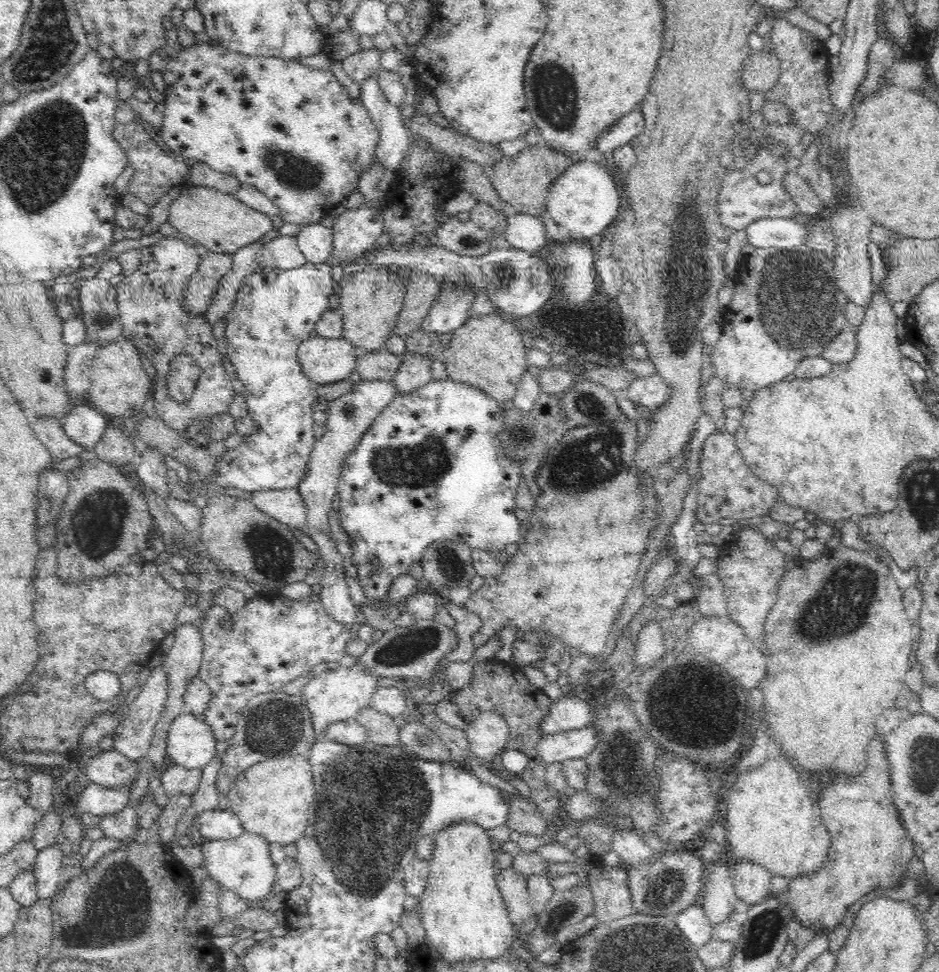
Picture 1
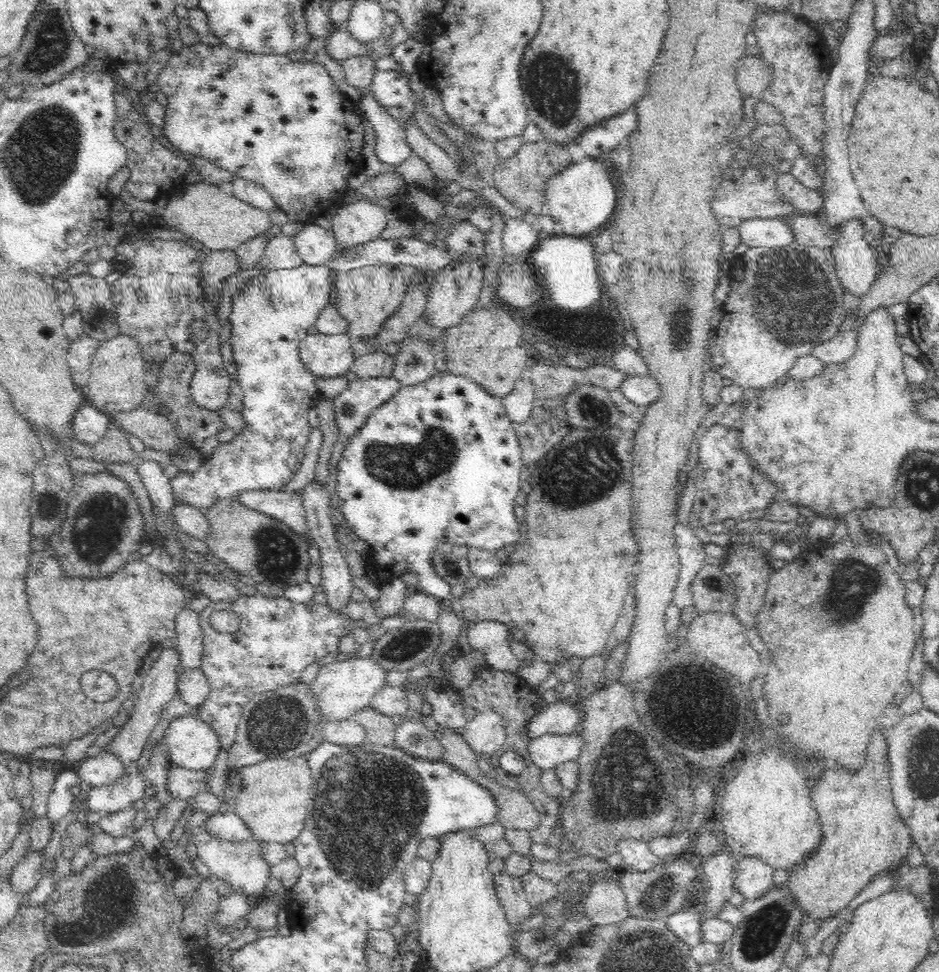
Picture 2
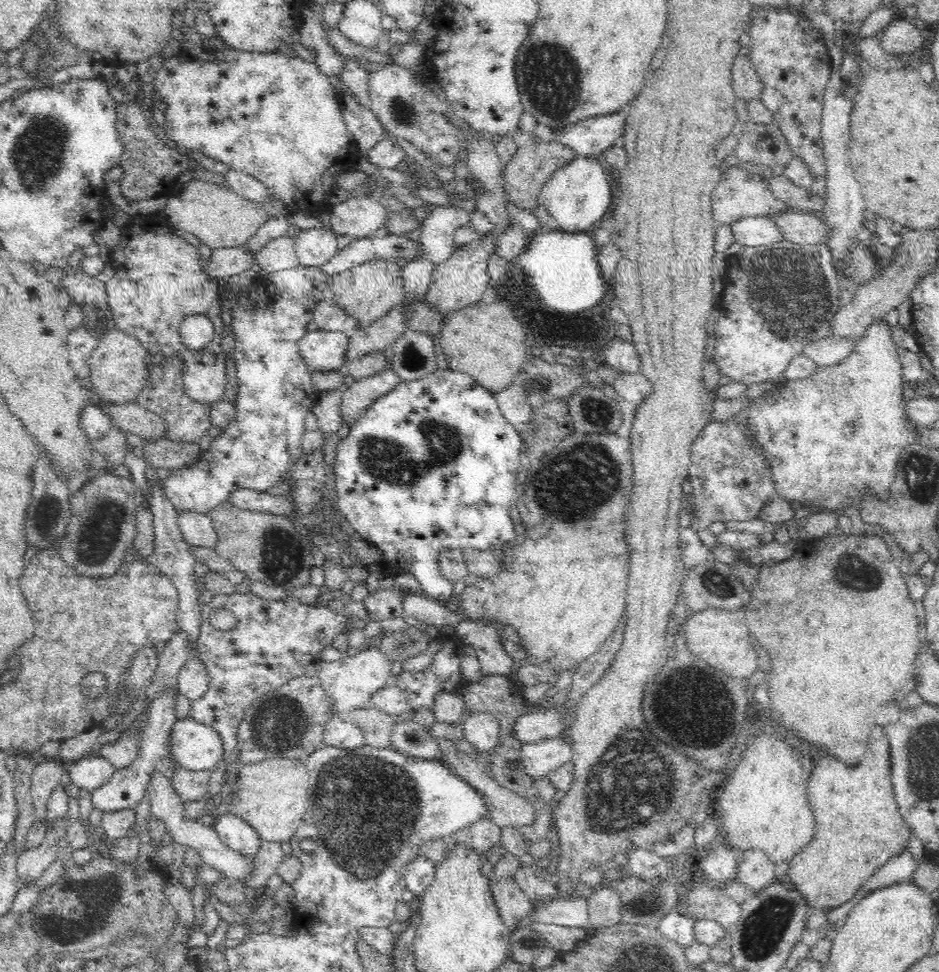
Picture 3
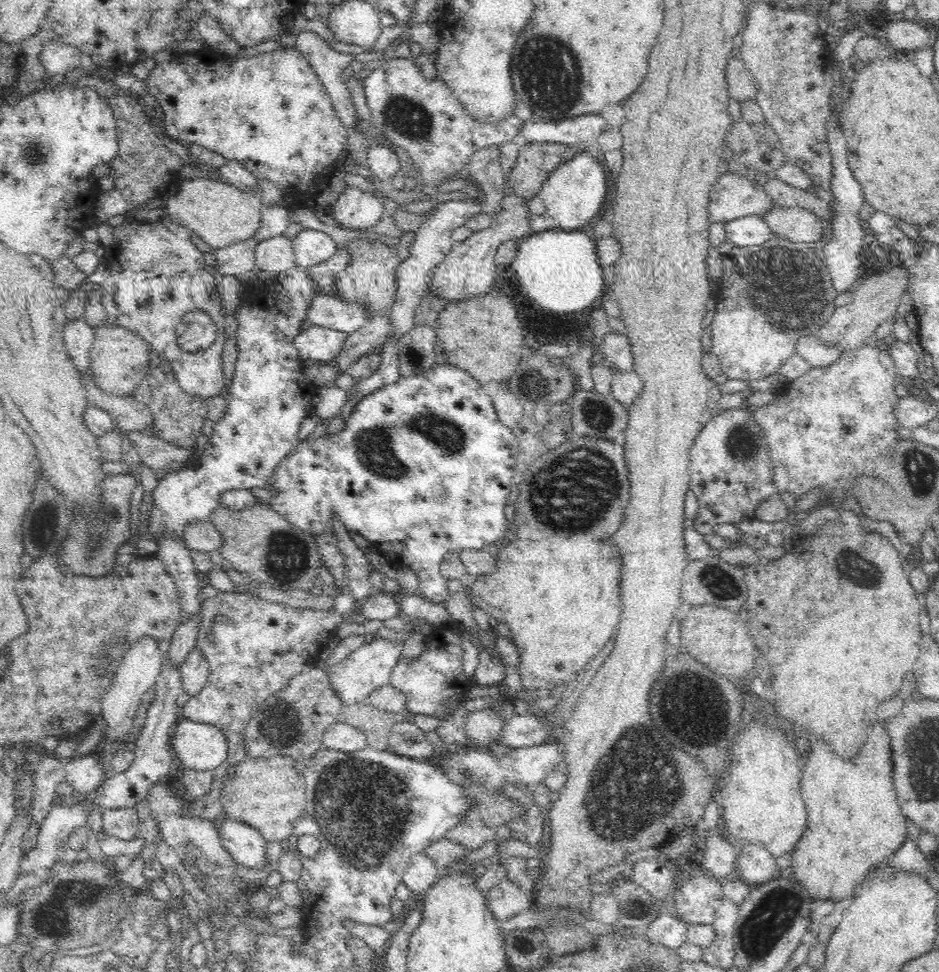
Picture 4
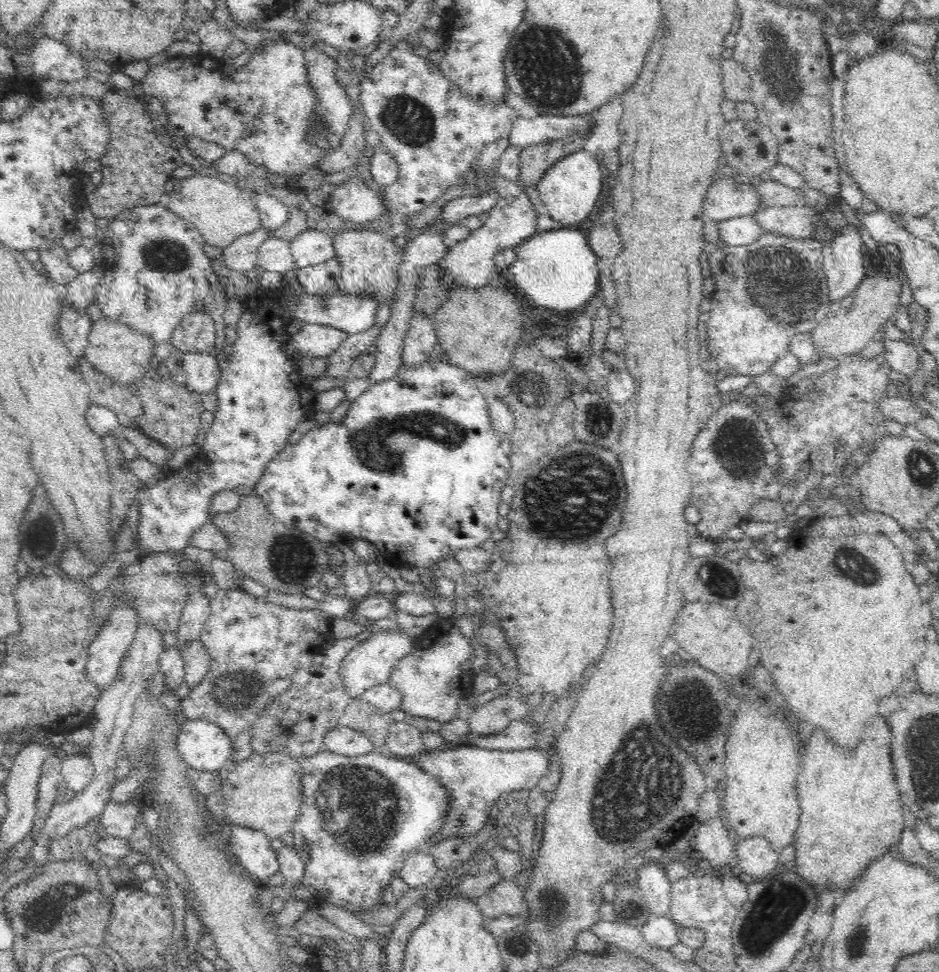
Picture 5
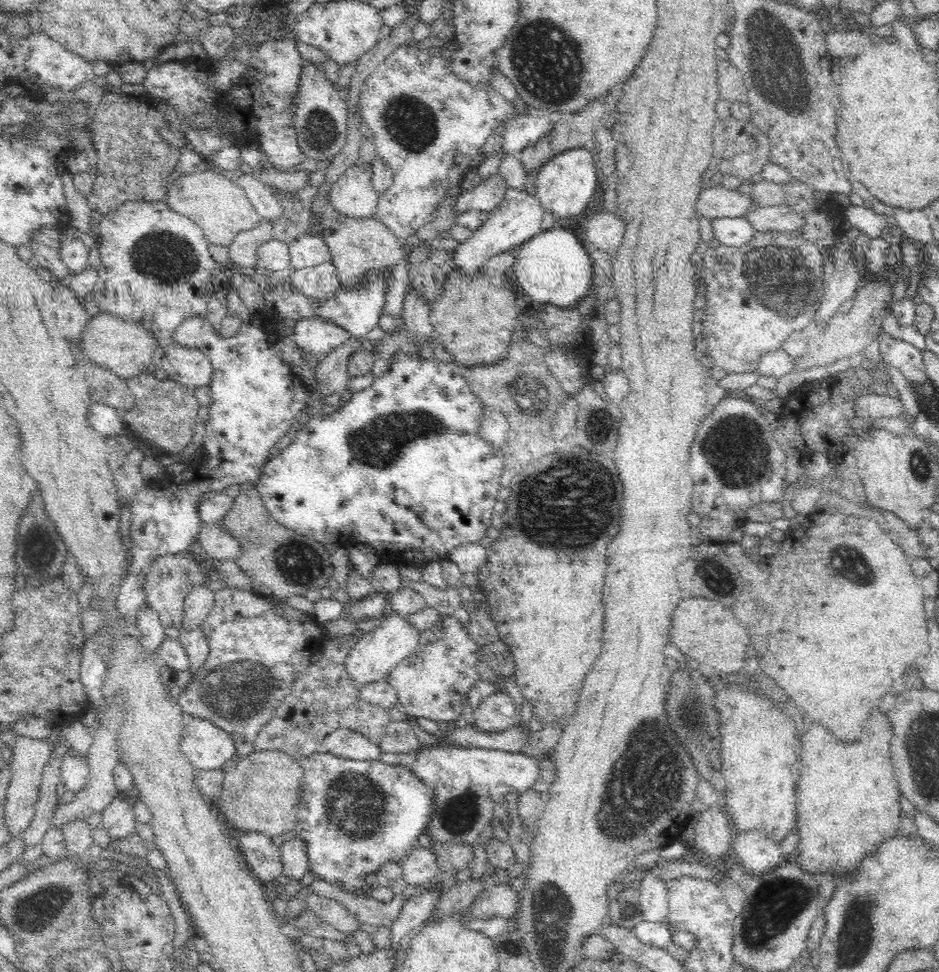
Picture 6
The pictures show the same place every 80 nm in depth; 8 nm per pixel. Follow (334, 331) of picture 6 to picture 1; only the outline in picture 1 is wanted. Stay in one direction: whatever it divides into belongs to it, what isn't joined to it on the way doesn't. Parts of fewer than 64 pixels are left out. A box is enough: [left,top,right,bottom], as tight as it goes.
[297,335,356,385]

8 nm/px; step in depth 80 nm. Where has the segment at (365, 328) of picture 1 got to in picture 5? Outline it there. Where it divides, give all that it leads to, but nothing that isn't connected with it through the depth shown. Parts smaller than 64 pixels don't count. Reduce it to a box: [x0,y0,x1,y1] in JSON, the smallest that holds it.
[330,224,404,303]

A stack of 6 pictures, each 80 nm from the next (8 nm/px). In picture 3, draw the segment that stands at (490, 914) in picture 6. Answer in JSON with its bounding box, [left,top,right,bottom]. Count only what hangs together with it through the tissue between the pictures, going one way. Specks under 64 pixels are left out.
[491,877,536,928]

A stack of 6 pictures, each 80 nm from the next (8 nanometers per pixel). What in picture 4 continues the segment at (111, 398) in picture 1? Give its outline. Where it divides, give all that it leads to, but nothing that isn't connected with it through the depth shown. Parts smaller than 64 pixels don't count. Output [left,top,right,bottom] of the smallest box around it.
[89,323,151,396]

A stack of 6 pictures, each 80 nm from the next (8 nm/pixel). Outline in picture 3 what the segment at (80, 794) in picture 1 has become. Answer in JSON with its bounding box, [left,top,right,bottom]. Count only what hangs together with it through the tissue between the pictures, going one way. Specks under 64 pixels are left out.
[91,691,178,812]

